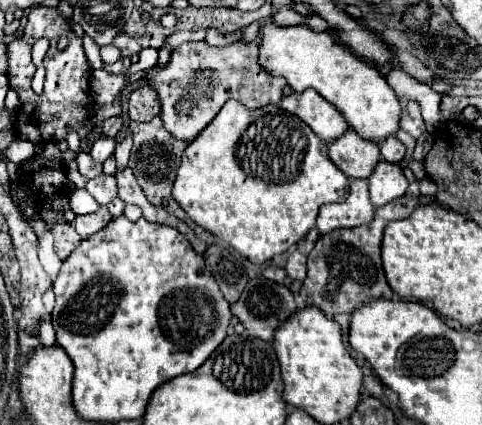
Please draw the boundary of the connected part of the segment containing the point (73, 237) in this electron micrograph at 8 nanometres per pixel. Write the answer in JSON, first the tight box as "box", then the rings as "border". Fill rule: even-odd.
{"box":[51,221,81,261],"border":[[[69,221],[53,223],[51,233],[55,237],[55,253],[59,255],[61,261],[65,261],[69,257],[69,253],[81,243],[81,237],[77,235],[73,223],[69,223]]]}

